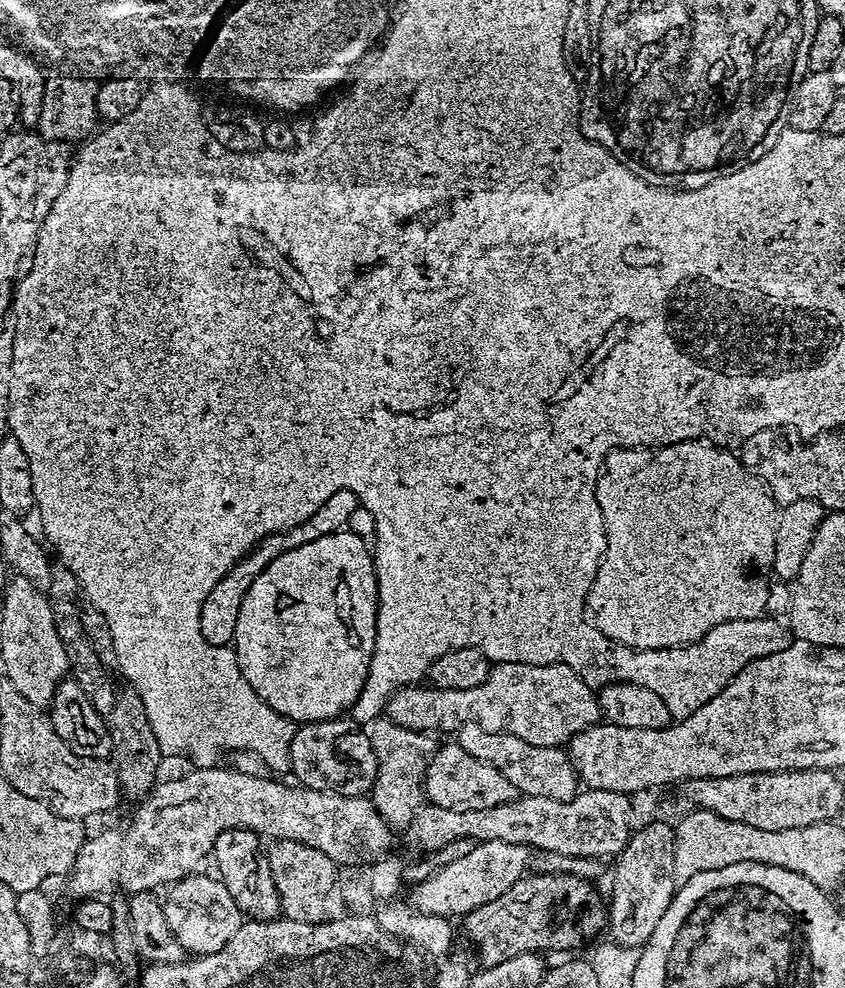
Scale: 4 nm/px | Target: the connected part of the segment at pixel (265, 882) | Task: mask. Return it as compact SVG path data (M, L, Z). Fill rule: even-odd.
M231 828L222 833L216 840L214 860L219 879L234 898L245 917L253 920L275 920L281 915L280 899L270 870L270 862L262 851L261 837L249 828ZM261 844L261 848L260 848Z

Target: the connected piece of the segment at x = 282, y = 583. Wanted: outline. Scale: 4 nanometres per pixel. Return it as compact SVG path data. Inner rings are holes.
M345 530L326 534L322 538L314 538L314 542L306 542L306 546L294 546L294 550L286 550L282 554L278 554L278 558L274 558L268 563L266 570L262 570L262 574L258 574L258 578L254 578L250 590L246 590L242 610L238 610L234 649L238 666L241 667L246 681L278 714L287 716L293 722L335 720L341 714L347 713L353 702L362 694L362 688L368 678L370 658L376 649L376 606L379 599L378 568L374 563L373 553L366 540L352 531Z

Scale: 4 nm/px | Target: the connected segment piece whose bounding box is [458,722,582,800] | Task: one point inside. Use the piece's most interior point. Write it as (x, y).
(532, 769)

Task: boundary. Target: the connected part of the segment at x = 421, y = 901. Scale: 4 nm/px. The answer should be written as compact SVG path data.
M485 840L477 843L476 848L470 850L470 854L458 858L458 862L450 862L450 866L442 866L440 871L434 873L433 876L423 877L416 882L420 884L416 884L412 888L411 907L417 912L425 912L427 916L463 918L476 907L485 906L486 902L494 902L494 898L498 898L498 894L506 894L506 890L510 890L510 886L514 886L514 882L518 882L520 877L529 871L530 856L528 860L528 852L529 849L523 844L511 844L501 840Z

